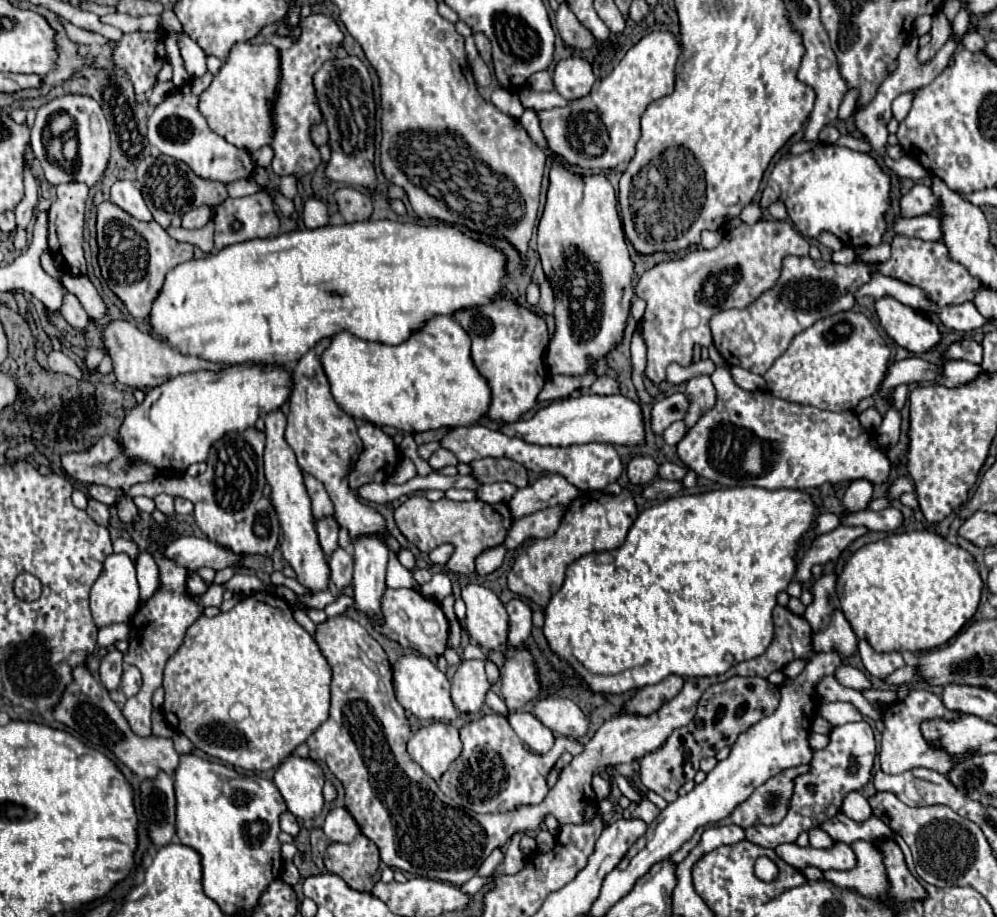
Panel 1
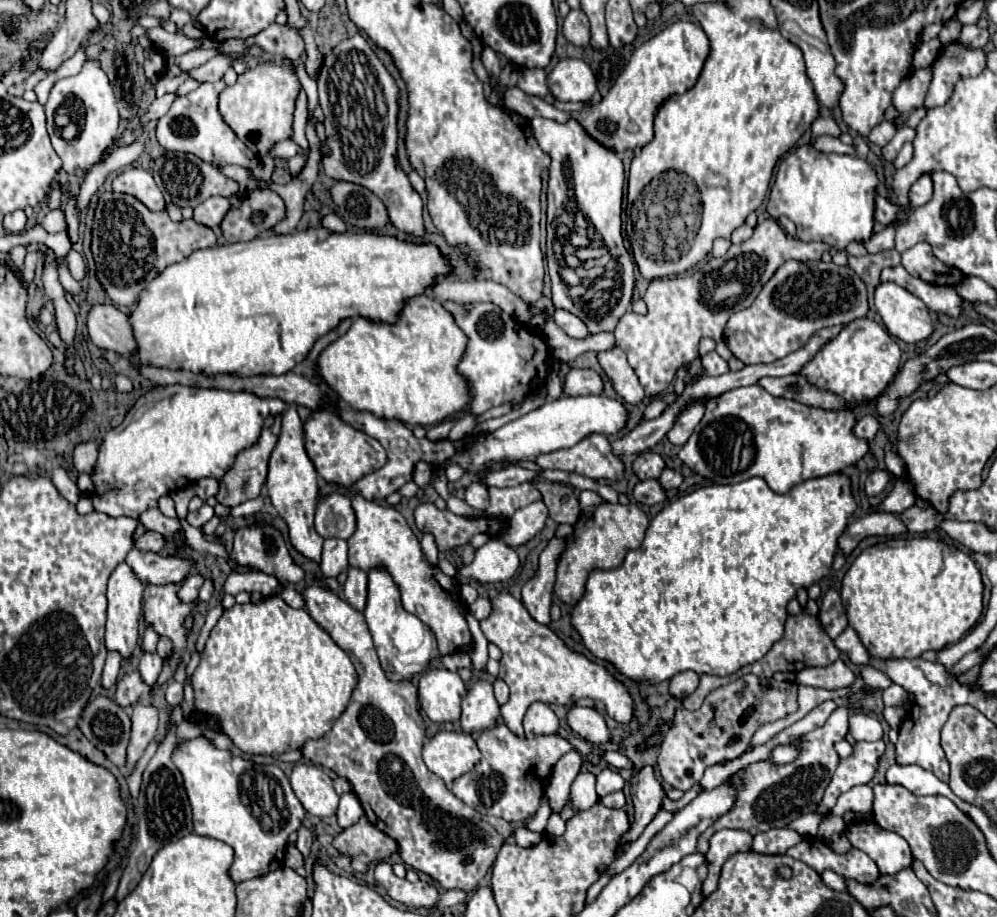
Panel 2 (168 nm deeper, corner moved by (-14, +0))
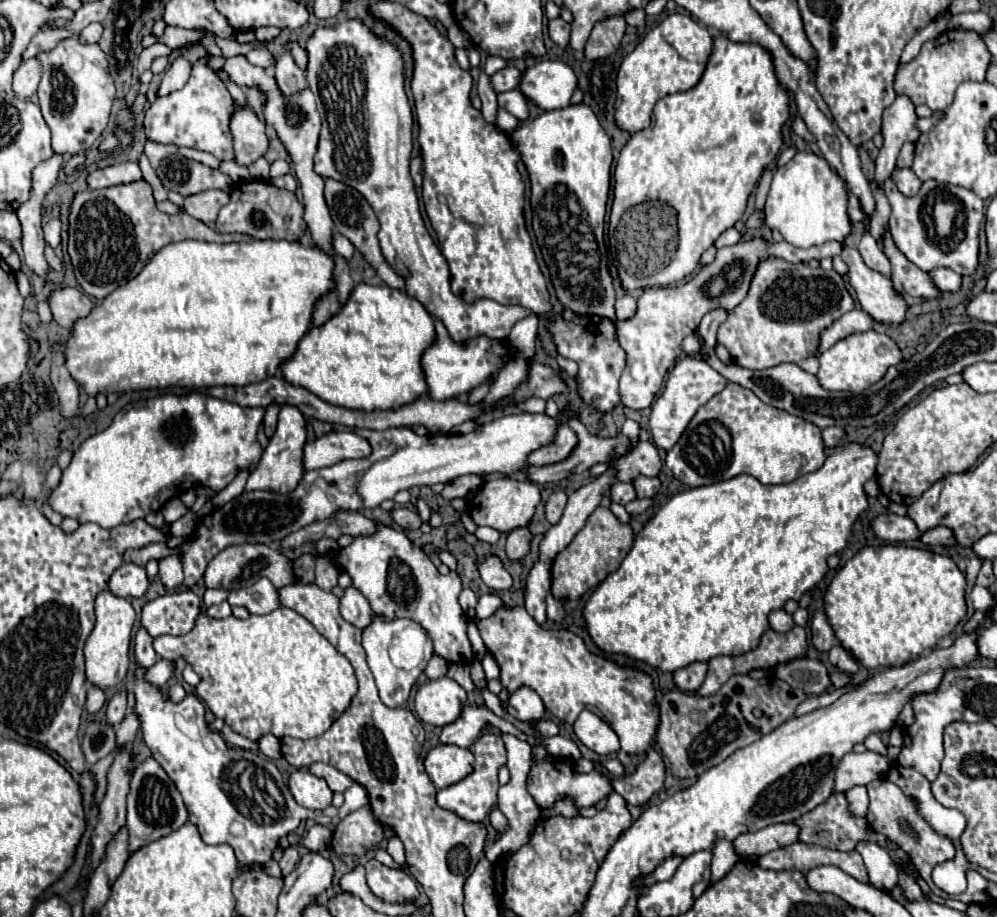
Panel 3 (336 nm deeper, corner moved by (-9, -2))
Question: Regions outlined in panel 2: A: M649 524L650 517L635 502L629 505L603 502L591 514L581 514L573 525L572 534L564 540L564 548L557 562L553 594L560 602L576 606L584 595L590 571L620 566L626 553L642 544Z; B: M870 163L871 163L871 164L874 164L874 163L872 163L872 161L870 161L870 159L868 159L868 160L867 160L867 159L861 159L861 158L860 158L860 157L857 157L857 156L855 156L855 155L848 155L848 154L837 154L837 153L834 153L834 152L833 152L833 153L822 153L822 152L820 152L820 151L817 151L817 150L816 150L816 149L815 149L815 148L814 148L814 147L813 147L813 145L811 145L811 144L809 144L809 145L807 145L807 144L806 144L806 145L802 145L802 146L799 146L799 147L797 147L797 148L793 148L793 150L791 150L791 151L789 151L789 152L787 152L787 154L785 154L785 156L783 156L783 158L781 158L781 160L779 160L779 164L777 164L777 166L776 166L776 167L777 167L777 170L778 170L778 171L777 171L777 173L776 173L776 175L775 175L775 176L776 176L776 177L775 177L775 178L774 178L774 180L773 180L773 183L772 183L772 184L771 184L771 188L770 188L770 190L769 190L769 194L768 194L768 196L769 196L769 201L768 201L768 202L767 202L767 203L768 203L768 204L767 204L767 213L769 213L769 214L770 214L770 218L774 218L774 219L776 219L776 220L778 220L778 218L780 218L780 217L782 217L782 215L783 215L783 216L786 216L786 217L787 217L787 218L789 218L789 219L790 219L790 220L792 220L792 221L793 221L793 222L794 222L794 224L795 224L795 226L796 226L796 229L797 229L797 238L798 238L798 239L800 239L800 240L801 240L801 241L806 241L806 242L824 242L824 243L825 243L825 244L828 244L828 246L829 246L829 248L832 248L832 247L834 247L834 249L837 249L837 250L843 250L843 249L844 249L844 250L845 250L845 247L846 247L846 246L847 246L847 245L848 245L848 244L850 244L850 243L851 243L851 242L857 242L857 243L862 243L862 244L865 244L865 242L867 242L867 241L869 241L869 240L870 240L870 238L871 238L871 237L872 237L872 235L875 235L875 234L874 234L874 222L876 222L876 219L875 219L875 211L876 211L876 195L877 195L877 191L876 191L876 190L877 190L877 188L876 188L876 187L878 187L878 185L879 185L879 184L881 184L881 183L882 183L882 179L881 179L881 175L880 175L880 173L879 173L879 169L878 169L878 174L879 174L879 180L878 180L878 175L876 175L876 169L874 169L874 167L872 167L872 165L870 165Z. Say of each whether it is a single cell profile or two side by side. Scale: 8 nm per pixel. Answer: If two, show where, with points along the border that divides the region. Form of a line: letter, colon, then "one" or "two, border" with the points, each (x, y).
A: one
B: one

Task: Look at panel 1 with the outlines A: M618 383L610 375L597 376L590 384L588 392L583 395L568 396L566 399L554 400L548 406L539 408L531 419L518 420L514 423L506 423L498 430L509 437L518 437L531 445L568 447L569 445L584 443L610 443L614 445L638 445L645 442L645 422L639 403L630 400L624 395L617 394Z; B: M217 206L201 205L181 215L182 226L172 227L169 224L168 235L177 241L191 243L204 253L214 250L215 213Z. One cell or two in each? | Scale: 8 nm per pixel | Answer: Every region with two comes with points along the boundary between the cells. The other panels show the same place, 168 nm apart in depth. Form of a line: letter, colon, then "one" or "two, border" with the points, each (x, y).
A: two, border (587, 392), (602, 394), (616, 394)
B: two, border (211, 208), (210, 217), (200, 228), (188, 229), (181, 227)

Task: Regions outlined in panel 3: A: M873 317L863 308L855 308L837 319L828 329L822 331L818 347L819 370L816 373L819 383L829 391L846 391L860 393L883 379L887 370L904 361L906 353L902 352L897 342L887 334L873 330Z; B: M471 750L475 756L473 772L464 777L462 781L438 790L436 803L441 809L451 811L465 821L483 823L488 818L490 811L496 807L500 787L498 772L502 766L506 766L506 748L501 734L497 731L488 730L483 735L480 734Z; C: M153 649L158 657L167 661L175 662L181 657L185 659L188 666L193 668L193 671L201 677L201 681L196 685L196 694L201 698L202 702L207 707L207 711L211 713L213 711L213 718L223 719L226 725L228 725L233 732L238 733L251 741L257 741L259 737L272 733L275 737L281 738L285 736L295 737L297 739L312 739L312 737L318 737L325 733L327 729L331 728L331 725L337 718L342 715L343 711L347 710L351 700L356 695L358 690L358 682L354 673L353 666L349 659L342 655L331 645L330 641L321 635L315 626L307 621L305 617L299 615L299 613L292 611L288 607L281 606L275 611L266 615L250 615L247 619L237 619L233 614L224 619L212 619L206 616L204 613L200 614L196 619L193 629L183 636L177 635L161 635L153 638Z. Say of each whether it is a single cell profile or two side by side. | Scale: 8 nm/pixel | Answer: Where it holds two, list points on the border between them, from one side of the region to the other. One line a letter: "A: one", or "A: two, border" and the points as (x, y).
A: two, border (872, 330), (849, 334), (818, 354)
B: one
C: one

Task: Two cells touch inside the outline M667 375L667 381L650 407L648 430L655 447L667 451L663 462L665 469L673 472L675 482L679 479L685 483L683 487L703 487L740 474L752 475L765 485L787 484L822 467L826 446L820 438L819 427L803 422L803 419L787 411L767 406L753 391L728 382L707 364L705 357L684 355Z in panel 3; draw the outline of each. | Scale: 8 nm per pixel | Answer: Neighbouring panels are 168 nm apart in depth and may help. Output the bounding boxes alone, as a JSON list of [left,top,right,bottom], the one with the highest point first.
[[648,354,728,451],[663,382,826,488]]

